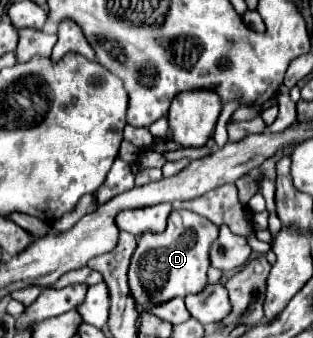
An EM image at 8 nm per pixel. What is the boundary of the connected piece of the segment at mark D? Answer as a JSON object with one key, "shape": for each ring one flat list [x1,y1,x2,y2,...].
{"shape":[[173,210,167,218,167,230,163,234,139,236,137,250,133,252,129,266,129,286,133,298,145,308,151,308,175,296,197,294,203,290,207,284,209,248,217,234,219,228,207,218,189,210]]}

